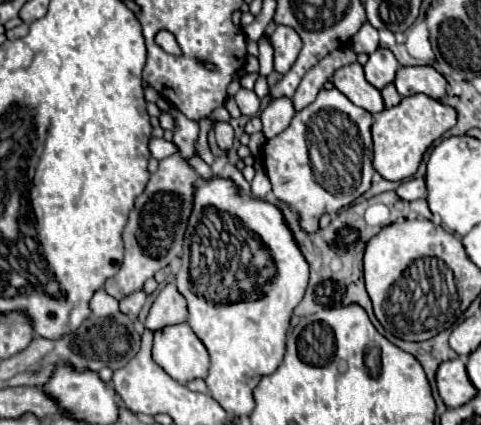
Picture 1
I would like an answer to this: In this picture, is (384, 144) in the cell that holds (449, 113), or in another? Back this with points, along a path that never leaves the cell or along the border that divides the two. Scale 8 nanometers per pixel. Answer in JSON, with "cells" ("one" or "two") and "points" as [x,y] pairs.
{"cells":"one","points":[[444,123],[391,140]]}

